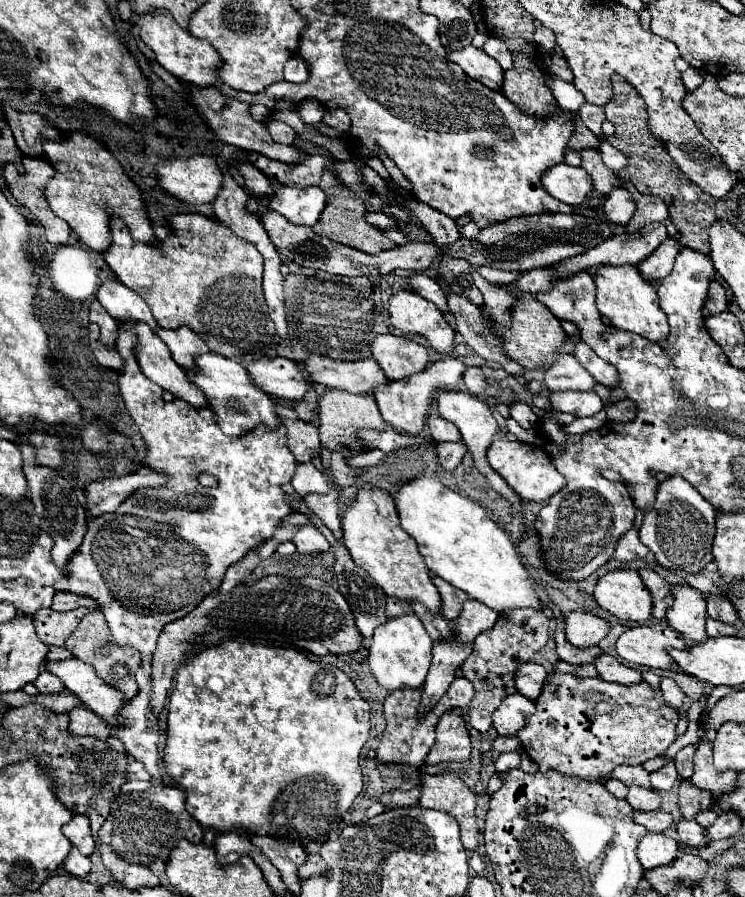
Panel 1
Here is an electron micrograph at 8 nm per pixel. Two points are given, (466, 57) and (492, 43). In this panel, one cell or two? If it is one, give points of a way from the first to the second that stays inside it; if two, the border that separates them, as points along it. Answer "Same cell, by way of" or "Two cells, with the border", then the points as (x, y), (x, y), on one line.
Two cells, with the border (482, 49), (489, 56), (491, 56), (491, 58), (494, 58), (504, 68), (505, 71)

